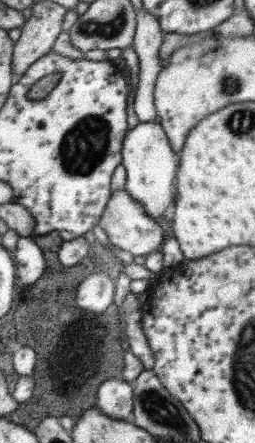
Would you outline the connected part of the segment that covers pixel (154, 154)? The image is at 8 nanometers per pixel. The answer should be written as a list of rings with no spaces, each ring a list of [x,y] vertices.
[[[141,122],[129,129],[124,139],[124,162],[127,170],[127,191],[134,201],[145,206],[155,221],[172,212],[177,200],[177,175],[180,171],[180,154],[173,151],[163,127],[155,122]]]

